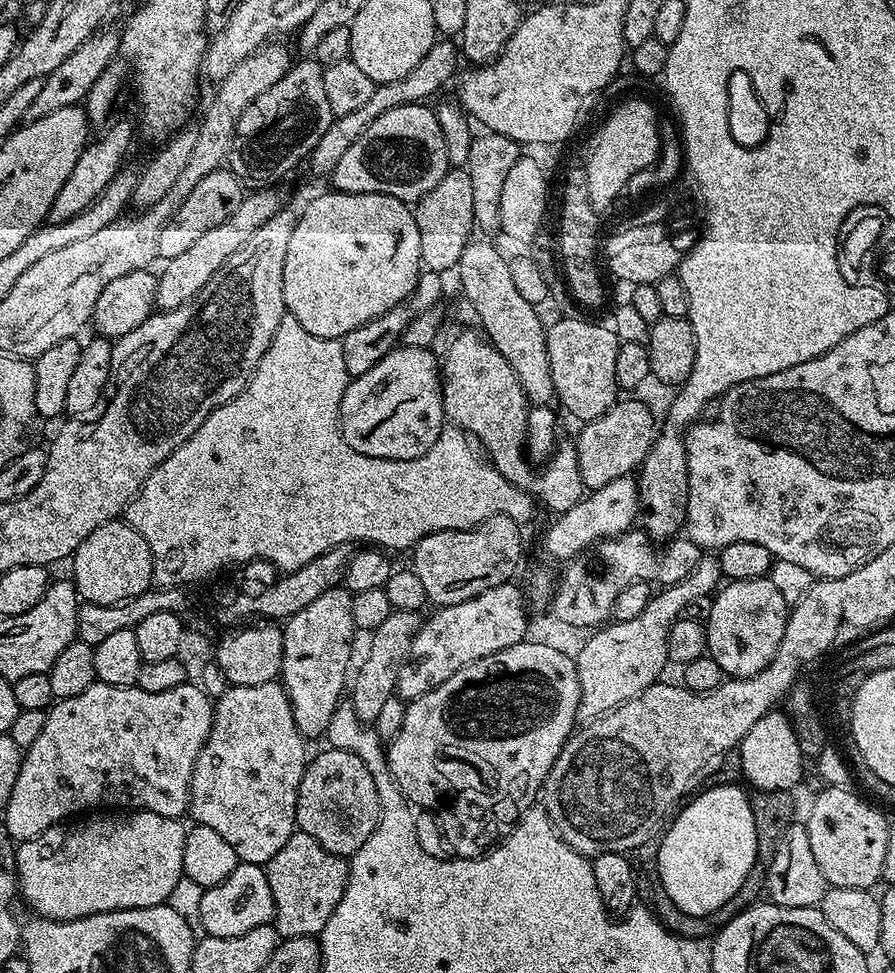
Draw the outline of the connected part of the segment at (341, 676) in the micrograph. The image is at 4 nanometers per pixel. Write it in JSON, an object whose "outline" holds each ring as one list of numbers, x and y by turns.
{"outline":[[343,586,326,590,326,594,310,602,310,606,283,621,284,646,279,679,290,698,294,722,305,738,323,737,327,733,330,718,334,718,334,710,342,703,340,695,343,692,345,695,346,681,353,667,352,639,358,636,351,601,352,593]]}

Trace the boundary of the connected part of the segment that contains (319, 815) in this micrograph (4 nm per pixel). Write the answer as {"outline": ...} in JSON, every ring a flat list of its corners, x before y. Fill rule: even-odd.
{"outline":[[325,747,325,752,320,752,316,757,309,759,304,765,302,782,298,786,298,802,296,803,297,829,310,838,314,838,330,854,350,858,358,850,362,850,362,842,374,834,374,826,380,821,380,807,378,806,378,790,374,790,374,776,366,770,366,762,346,750]]}

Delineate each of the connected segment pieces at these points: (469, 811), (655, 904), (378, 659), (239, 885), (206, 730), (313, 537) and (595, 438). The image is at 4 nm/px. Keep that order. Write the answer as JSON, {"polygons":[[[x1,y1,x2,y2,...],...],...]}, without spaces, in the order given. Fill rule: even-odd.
{"polygons":[[[515,644,458,670,442,686,405,707,402,730,386,748,387,775,399,782,402,794,417,809,440,812,444,836,457,857,484,855,509,836,527,808,537,803,548,771,578,724,580,688,576,663,549,647]],[[641,846,632,849,630,853,632,868,636,872,636,894,637,897,656,916,657,920,677,938,688,940,700,940,703,936,711,937,720,931,724,925,729,924,739,912,743,912,745,908,752,907,761,899,762,893,766,888,766,868,765,865,757,862,754,866,750,866,750,874,746,878,746,882,742,882,742,886,738,890,738,894,734,894,734,898,730,898,730,902,726,902,726,906,722,906,717,912,712,912,708,916,691,916,682,910,678,910,678,906,674,906,674,902,670,902,670,894,666,894,666,890,660,881,660,875,656,869,656,848,652,846]],[[392,612,382,626,378,626,371,633,372,645,364,656,364,661,359,664,354,672,354,679,350,684,350,702,354,706,354,714,363,724,375,725,378,713,391,696,396,695,396,683,398,682,398,670,402,670,404,661,408,659,414,638,418,634,422,623,419,612],[356,676,356,681,355,680],[353,683,353,684,352,684],[352,692,352,696,351,696]],[[237,863,234,874,218,886,204,889,201,902,201,922,199,927,204,936,214,938,238,938,250,934,257,926,272,924,276,918,274,894,270,894,268,873,259,864]],[[97,682,86,690,82,690,82,694,78,694,74,698,56,700,52,707,47,709,48,717,42,734,34,741,34,746,30,746,24,752,24,761,18,770,18,782,14,782,14,790,10,790,10,798,2,810,2,816,4,816,2,826,7,830,13,841,19,842,30,838,38,838,38,834,50,830,54,825,67,821,77,814,103,808,108,810,139,810,162,814,163,816,183,817,188,812,190,782,194,774,196,759,212,729,212,710,214,707,213,697,211,695,208,697,202,689,195,688,194,684,189,682,182,686,174,686,174,690,162,690,162,694,150,694,146,690,135,686,119,688,118,686]],[[285,314,282,322,278,322,278,330,274,330,274,338,262,362,256,367,256,373,248,380,248,385,233,400,211,412,206,422,202,422,202,426,198,426,198,430,194,430,194,434,190,434,190,438,182,442,182,446,178,446,178,450,174,450,170,458,166,458,166,462,162,462,154,469,150,478,146,478,146,482,140,488,140,493,128,504,126,522,131,528,138,530,138,534,146,538,146,546,150,546,152,571,157,585,166,588,189,586,188,584,196,584,199,580,214,575,219,568,228,568,231,564,239,566,250,560,269,560,281,573,293,572,306,566,306,562,318,558,318,554,339,544,352,544,357,542,356,540,364,540,360,542,368,546,379,546,384,550,393,550,392,548,411,550,419,540,429,536,431,532,476,528,492,516,514,518,516,524,527,525,527,520,532,516,533,497,525,489,514,486,505,476,498,474,496,467,482,455,473,437,460,428,445,427,434,442,434,446,430,446,426,454,413,460,370,458,354,450,341,434,340,426,342,394,345,393,349,379,343,343,340,340,310,334,310,330,306,330,306,326,298,322,298,318]],[[617,399,606,414,587,421,574,439,578,454,578,466,584,479,585,489,595,490,614,482,616,478,632,476,643,464,646,454,656,441,658,420,640,400]]]}

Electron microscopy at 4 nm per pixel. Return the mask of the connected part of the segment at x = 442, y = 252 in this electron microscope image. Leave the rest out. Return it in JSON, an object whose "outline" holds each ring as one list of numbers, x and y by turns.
{"outline":[[456,166,449,167,448,173,430,190,422,199,415,201,414,215,418,226,418,242,422,242,420,251,421,265,427,271,447,274,448,271,455,269,462,258,462,252,466,250,469,240,473,239,476,219,474,218,474,186,470,174,463,168]]}

